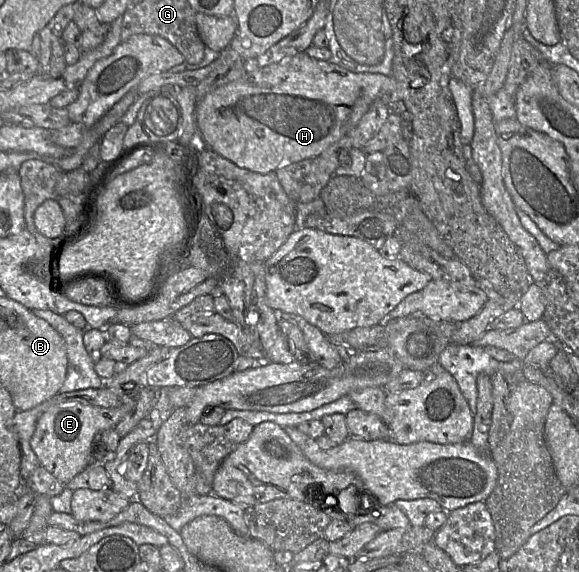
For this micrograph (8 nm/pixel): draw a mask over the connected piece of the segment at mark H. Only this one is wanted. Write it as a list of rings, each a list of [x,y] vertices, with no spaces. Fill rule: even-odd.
[[[299,53],[246,73],[197,103],[197,141],[242,169],[267,174],[315,158],[352,130],[379,98],[396,88],[391,75],[354,73]]]

